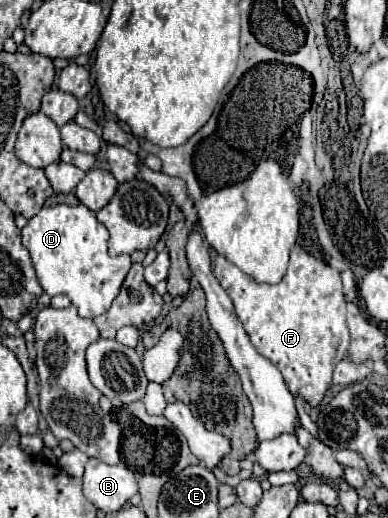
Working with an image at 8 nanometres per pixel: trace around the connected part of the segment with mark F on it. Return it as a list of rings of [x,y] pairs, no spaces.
[[[295,246],[291,250],[287,274],[275,286],[253,282],[223,256],[215,258],[213,272],[223,290],[233,300],[237,318],[241,320],[257,352],[279,368],[293,396],[307,400],[311,406],[317,406],[331,386],[331,376],[339,362],[339,342],[341,358],[347,356],[351,344],[345,322],[347,304],[339,270],[307,254],[301,246]]]

